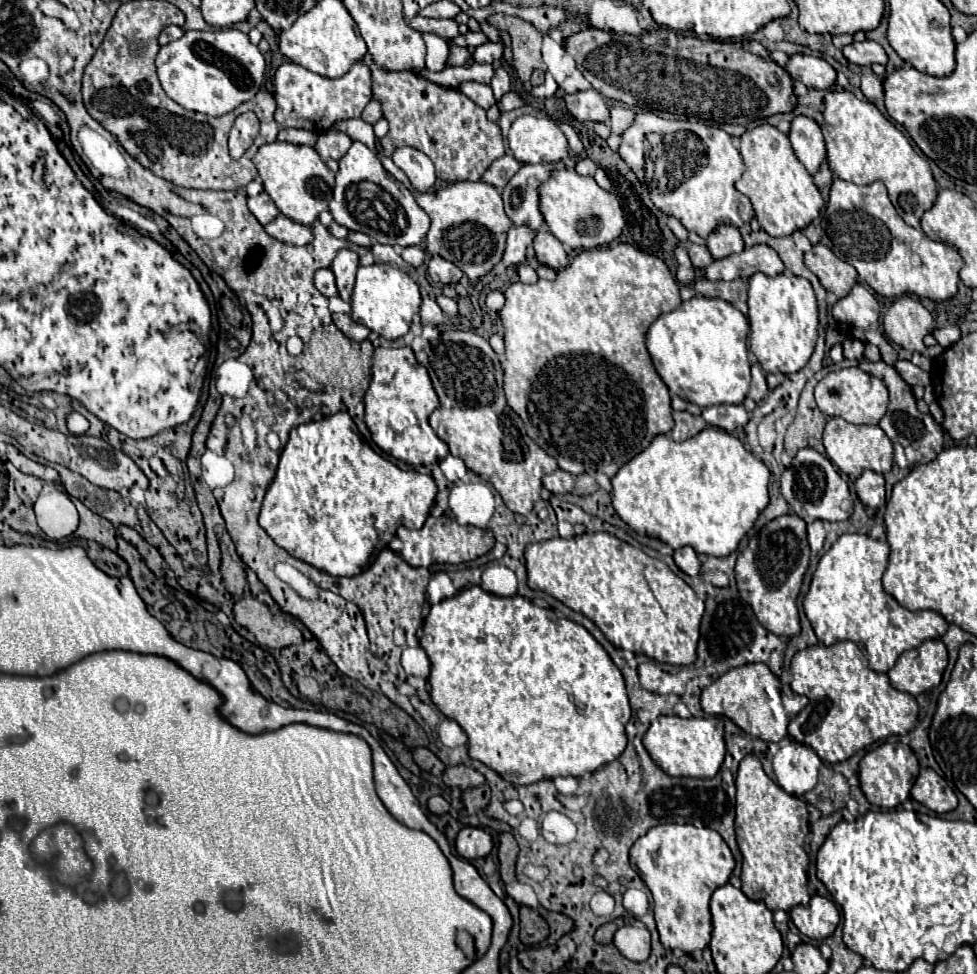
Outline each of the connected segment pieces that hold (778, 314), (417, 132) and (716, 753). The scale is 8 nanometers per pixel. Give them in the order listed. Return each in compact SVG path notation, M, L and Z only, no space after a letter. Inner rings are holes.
M761 272L753 274L749 278L749 324L749 350L765 372L791 374L801 370L809 362L818 338L818 306L811 282L793 274L775 278Z
M365 54L361 62L371 68L373 98L381 102L383 116L389 122L387 136L379 140L385 156L391 156L397 148L411 146L431 158L439 180L459 182L481 180L493 160L505 154L497 122L487 120L485 110L457 88L445 88L429 82L413 70L385 70L373 62L371 54Z
M659 716L647 734L643 744L651 754L653 762L669 776L691 776L691 778L713 778L725 758L723 740L723 720L721 718L679 718L679 716Z

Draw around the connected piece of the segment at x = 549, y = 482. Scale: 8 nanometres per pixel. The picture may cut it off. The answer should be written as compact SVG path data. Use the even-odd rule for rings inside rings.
M555 470L555 472L551 472L551 474L545 474L543 476L543 486L551 492L551 494L567 494L567 492L571 492L573 490L573 486L575 486L575 478L569 474L569 472L565 472L565 470Z

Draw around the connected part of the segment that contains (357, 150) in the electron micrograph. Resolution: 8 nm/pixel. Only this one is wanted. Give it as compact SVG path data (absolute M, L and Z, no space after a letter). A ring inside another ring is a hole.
M353 142L353 146L345 152L345 156L339 160L339 170L335 174L335 188L333 188L333 198L329 202L329 210L337 224L349 228L349 230L359 230L365 232L373 242L379 244L391 244L391 246L415 246L425 240L425 234L429 230L429 216L425 210L417 206L415 196L411 194L409 188L405 188L401 182L397 182L395 176L391 176L383 164L377 160L377 154L369 150L361 142Z

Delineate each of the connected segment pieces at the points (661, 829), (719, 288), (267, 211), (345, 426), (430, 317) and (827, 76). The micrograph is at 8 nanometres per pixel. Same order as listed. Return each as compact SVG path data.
M661 824L631 846L629 860L651 890L661 944L687 954L703 950L711 940L709 898L719 886L727 884L735 868L735 858L719 832L691 824Z
M705 278L701 280L695 280L693 282L693 288L697 294L701 296L717 296L717 298L723 298L727 302L731 302L734 306L737 306L745 316L748 314L747 294L748 283L746 280L733 280L733 282L709 282Z
M261 192L255 198L249 198L249 210L255 214L255 218L261 224L269 224L273 218L279 216L279 208L275 206L275 202L269 198L267 192Z
M337 412L333 416L327 416L319 422L307 422L307 424L301 424L297 428L291 430L289 434L289 442L287 446L283 448L281 456L279 456L279 466L277 466L277 472L275 472L275 478L271 482L271 486L267 488L267 494L265 494L265 500L263 500L263 508L261 508L261 516L259 516L259 524L261 528L277 542L277 546L281 546L283 550L287 550L291 556L315 566L317 570L321 572L327 572L331 576L357 576L361 574L367 566L369 566L369 558L375 556L375 552L385 546L393 536L395 536L395 528L401 524L401 526L407 526L407 528L421 528L423 522L427 520L431 508L433 508L433 502L435 502L435 496L437 496L437 486L435 486L435 480L429 476L429 474L419 474L415 470L401 470L397 468L393 462L385 460L383 456L379 456L361 436L359 436L359 430L355 426L355 422L351 420L351 416L347 412Z
M425 298L423 304L421 304L421 322L423 324L433 324L433 326L439 326L445 322L445 314L443 310L439 308L439 304L431 298Z
M793 54L789 56L785 70L793 80L801 80L807 88L829 88L835 84L835 70L823 58Z

